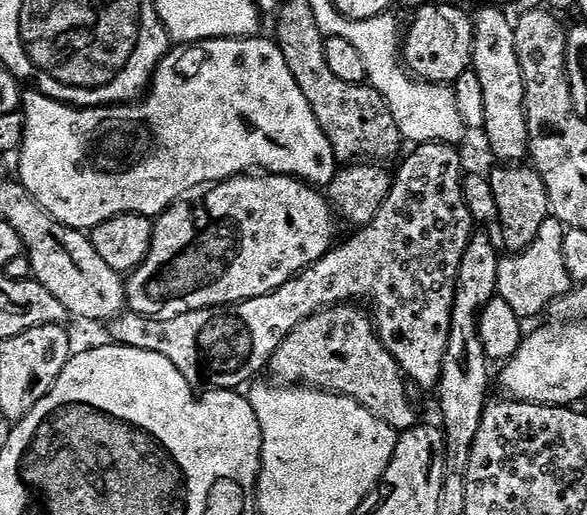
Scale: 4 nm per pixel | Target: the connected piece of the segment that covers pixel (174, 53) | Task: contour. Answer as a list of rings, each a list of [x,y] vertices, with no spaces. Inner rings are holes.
[[[248,37],[245,39],[202,39],[200,43],[188,42],[186,45],[175,45],[167,52],[167,56],[161,60],[159,67],[155,71],[155,76],[151,78],[151,86],[149,90],[138,101],[132,102],[130,105],[112,105],[109,107],[73,107],[70,103],[58,103],[56,99],[50,99],[47,95],[42,95],[39,91],[34,89],[27,89],[23,92],[23,102],[21,110],[23,113],[23,120],[25,121],[25,137],[23,138],[23,145],[17,152],[17,160],[19,159],[19,175],[17,175],[18,182],[22,183],[27,192],[44,209],[47,210],[52,217],[61,225],[71,227],[75,231],[82,231],[89,233],[97,225],[101,225],[105,221],[109,221],[118,215],[145,215],[148,217],[158,217],[164,211],[168,211],[173,204],[180,202],[190,191],[198,192],[204,185],[214,185],[223,182],[225,179],[232,179],[234,175],[242,175],[244,173],[251,173],[258,169],[263,173],[270,173],[272,175],[293,175],[297,179],[302,179],[304,183],[311,184],[312,187],[320,189],[326,188],[335,179],[335,172],[337,170],[337,160],[333,149],[329,145],[329,141],[325,137],[325,133],[321,129],[321,125],[317,125],[317,117],[313,117],[313,109],[309,109],[309,101],[305,101],[305,93],[301,93],[301,89],[297,85],[297,81],[293,81],[293,73],[289,73],[289,65],[285,65],[285,53],[281,53],[279,44],[275,42],[274,38],[267,37]]]

